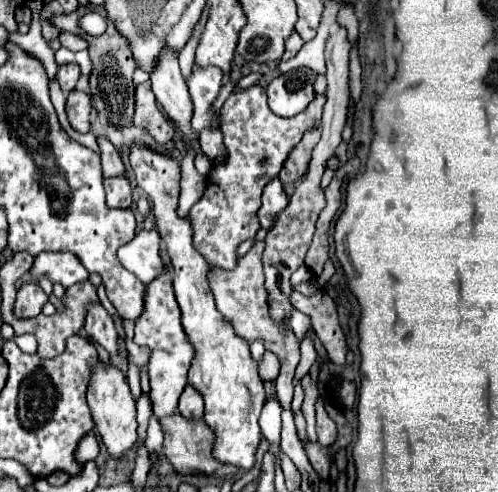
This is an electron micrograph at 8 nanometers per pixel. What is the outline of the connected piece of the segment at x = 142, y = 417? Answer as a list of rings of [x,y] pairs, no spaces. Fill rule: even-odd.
[[[143,392],[137,400],[137,422],[139,422],[139,438],[143,440],[145,438],[145,430],[147,430],[147,424],[149,424],[149,418],[151,418],[151,398]]]

